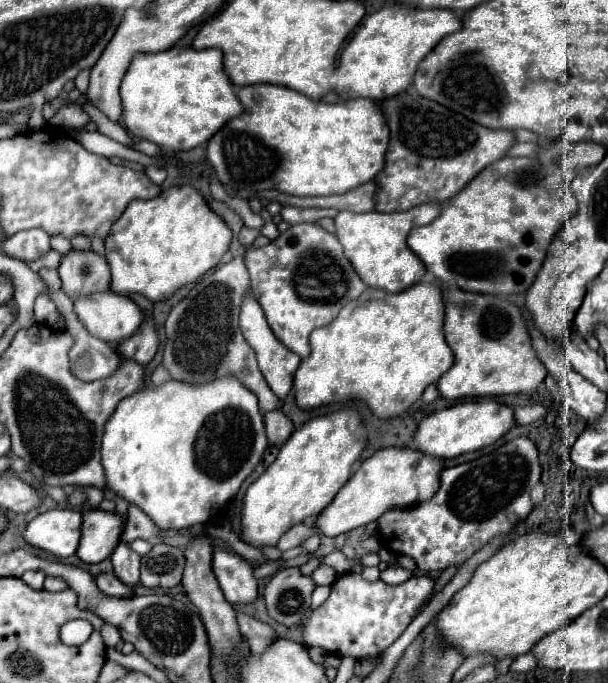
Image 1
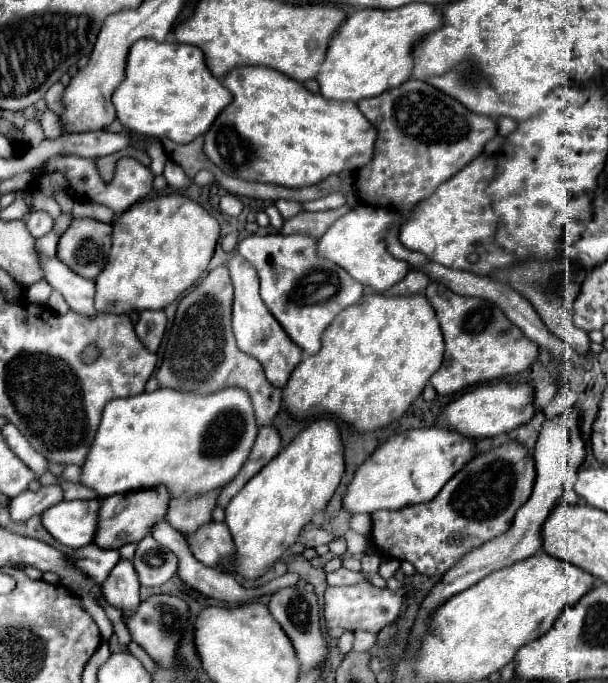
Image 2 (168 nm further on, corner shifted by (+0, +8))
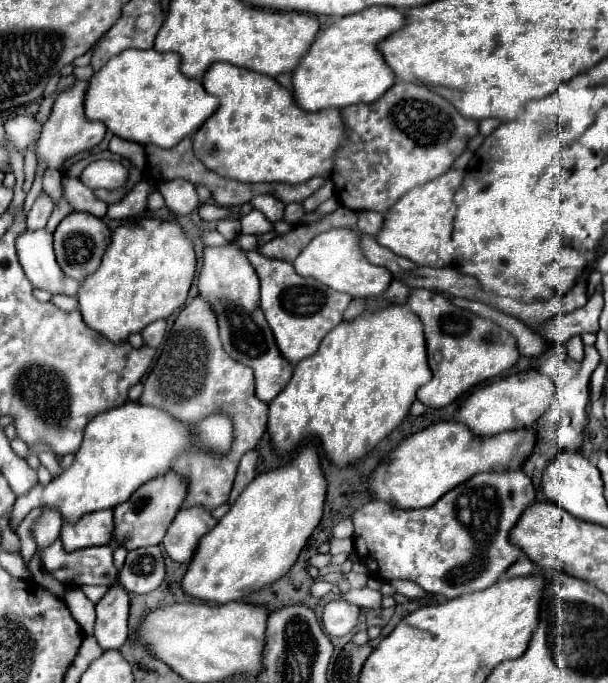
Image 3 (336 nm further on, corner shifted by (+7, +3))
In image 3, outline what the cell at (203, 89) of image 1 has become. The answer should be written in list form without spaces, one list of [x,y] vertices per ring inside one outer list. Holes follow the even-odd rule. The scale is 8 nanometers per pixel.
[[[125,50],[119,56],[111,58],[101,70],[93,74],[85,90],[85,118],[99,120],[115,136],[137,142],[141,146],[155,144],[159,148],[173,148],[185,136],[191,136],[215,110],[217,98],[209,96],[199,80],[187,78],[179,70],[179,56],[173,52],[155,52],[155,50]]]

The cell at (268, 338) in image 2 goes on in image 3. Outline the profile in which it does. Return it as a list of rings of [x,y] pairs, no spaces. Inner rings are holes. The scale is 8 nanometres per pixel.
[[[231,240],[227,246],[205,248],[199,272],[199,296],[203,296],[217,316],[223,350],[237,362],[247,364],[255,372],[255,394],[263,402],[271,402],[291,380],[293,366],[277,352],[271,328],[259,308],[259,278],[249,264],[245,250]]]

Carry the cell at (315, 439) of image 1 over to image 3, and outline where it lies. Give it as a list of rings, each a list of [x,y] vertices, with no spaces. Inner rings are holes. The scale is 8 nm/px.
[[[315,446],[303,448],[289,464],[257,476],[217,526],[199,540],[181,580],[183,592],[219,606],[283,578],[321,522],[325,490],[327,482]]]

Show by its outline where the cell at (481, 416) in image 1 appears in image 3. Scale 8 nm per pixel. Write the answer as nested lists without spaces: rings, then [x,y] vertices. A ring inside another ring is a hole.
[[[525,370],[519,374],[511,374],[505,376],[497,382],[485,384],[481,388],[477,388],[459,408],[457,412],[457,420],[467,424],[475,434],[479,436],[491,436],[491,434],[499,434],[505,430],[519,430],[519,428],[527,428],[531,426],[537,418],[541,418],[541,414],[547,410],[549,402],[555,396],[555,382],[547,376],[543,376],[537,370]]]

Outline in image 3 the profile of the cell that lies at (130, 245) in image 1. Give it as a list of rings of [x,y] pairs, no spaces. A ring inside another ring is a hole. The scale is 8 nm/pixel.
[[[133,218],[111,236],[111,244],[95,274],[81,282],[77,300],[83,322],[121,344],[153,320],[171,316],[187,300],[195,276],[195,250],[181,226],[157,218]]]

